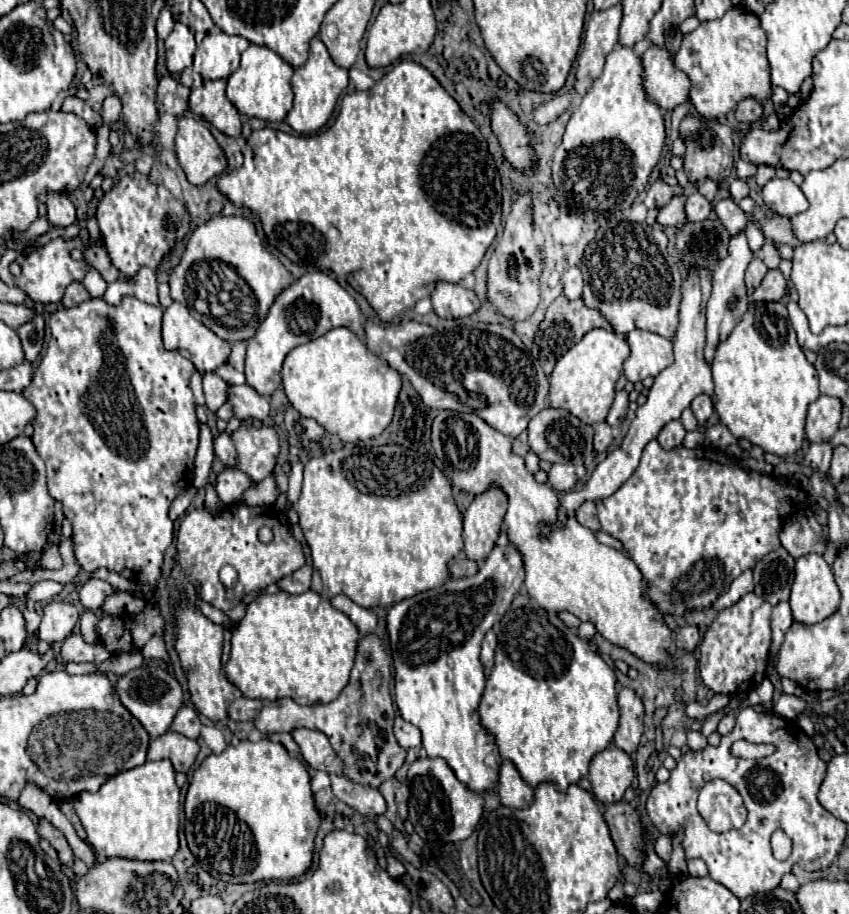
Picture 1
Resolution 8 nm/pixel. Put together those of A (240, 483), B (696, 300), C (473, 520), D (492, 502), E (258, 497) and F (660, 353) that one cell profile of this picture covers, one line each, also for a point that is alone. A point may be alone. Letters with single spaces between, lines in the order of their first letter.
A
B
C D
E
F

